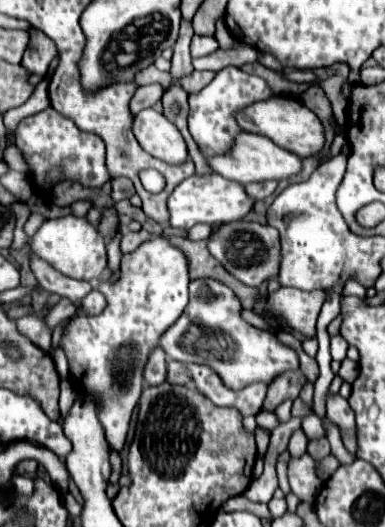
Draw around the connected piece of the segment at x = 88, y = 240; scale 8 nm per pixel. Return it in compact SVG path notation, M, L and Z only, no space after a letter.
M68 215L60 219L48 219L42 223L42 227L30 237L30 251L34 251L36 257L52 265L56 271L80 279L80 281L92 281L98 279L106 269L106 249L104 239L98 233L96 227L92 227L86 219Z

